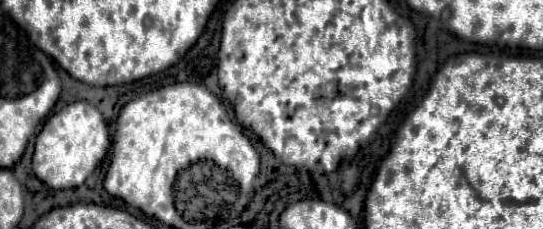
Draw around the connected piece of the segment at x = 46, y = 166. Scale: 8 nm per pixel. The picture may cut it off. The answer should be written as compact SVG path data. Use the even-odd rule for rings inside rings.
M72 102L64 106L58 114L50 116L44 124L42 132L36 138L36 150L32 158L34 174L50 188L78 188L86 182L86 178L96 170L100 160L106 156L110 146L108 126L90 102Z

